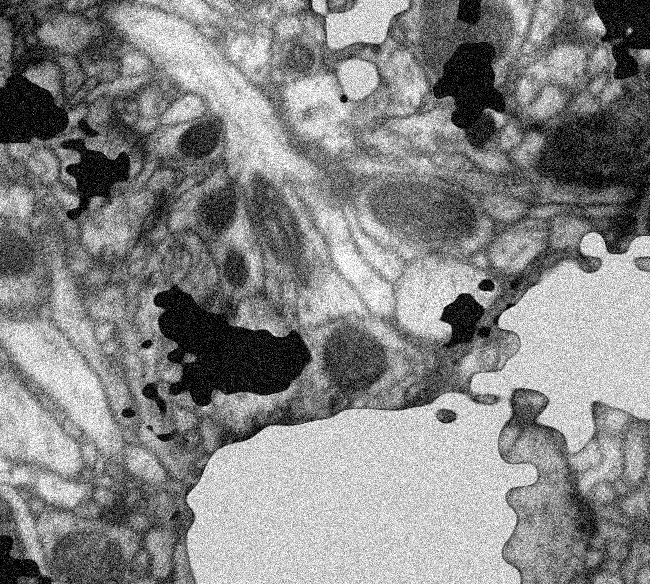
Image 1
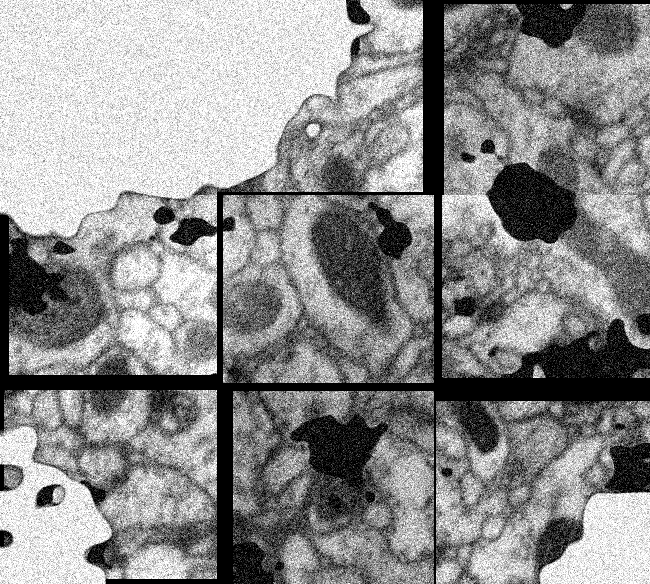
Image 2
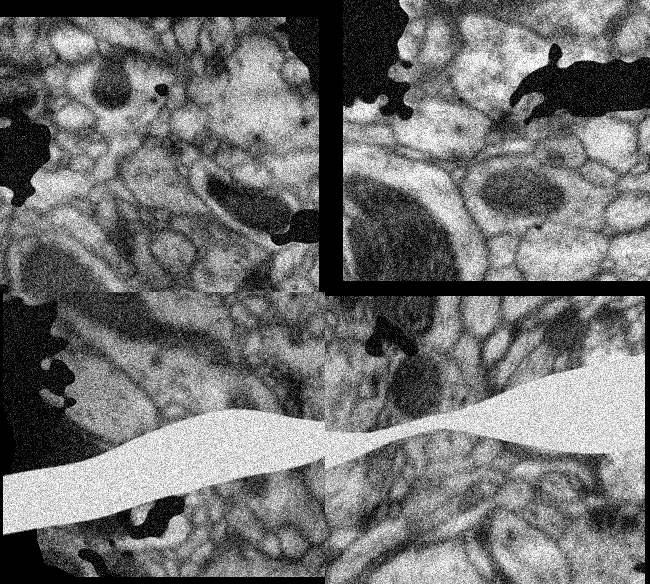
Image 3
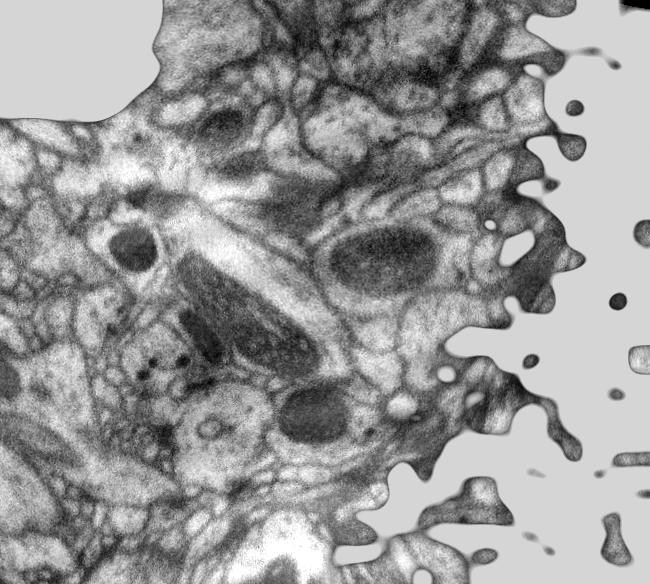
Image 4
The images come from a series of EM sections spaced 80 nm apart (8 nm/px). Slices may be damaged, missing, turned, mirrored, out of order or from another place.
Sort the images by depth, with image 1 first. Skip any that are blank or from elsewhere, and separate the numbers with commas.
1, 4, 3, 2

